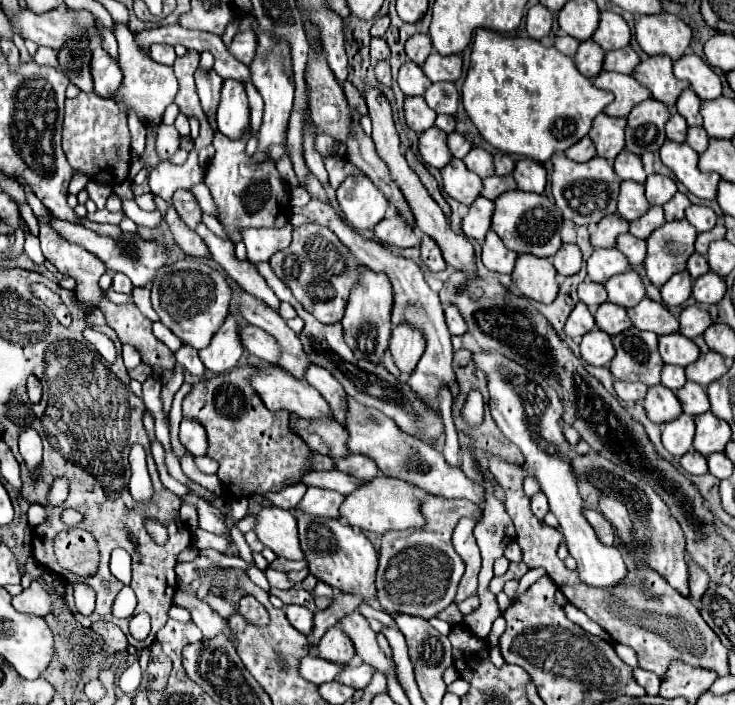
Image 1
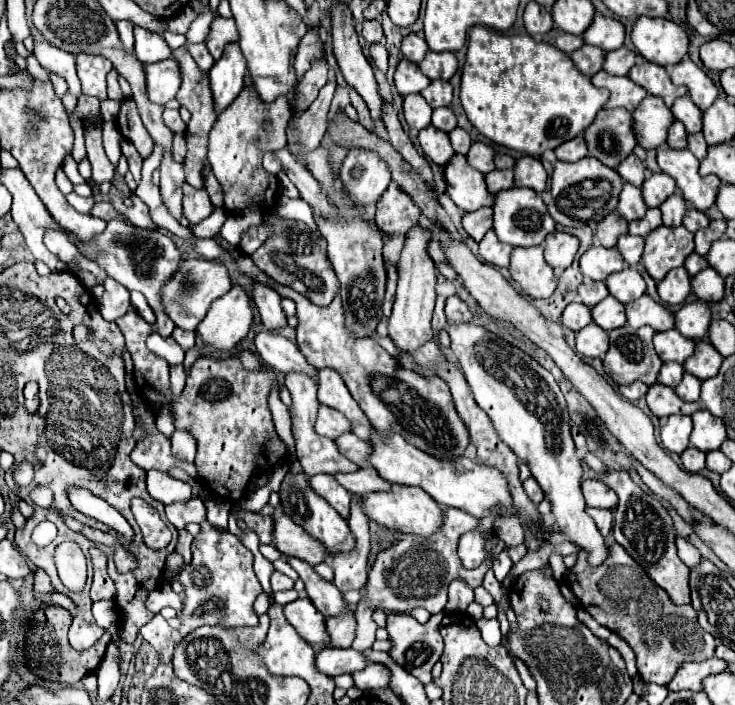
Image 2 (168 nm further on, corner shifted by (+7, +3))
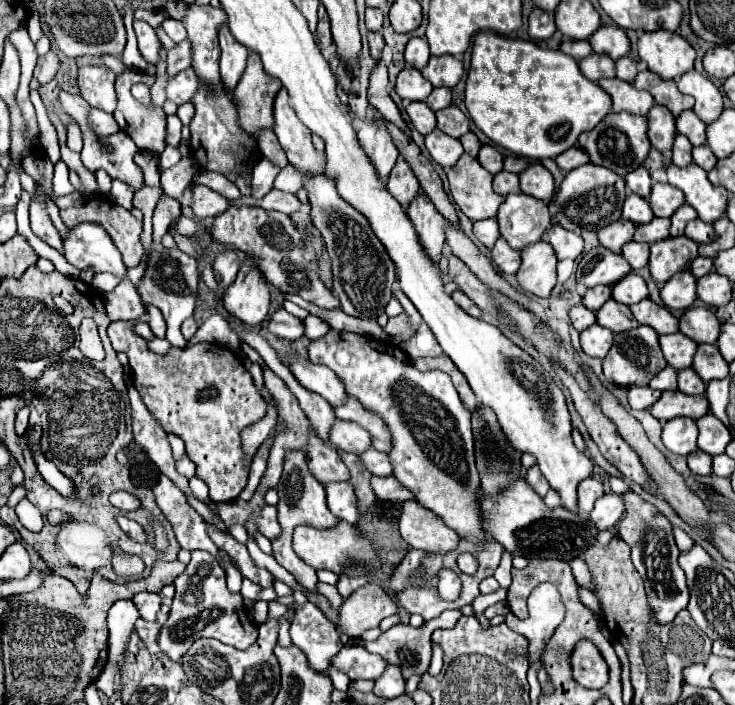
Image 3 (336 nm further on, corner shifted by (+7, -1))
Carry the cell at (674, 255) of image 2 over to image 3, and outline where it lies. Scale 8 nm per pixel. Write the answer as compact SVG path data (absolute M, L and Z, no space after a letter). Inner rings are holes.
M670 237L650 245L650 273L658 285L664 285L674 273L686 271L698 257L698 243L688 237Z

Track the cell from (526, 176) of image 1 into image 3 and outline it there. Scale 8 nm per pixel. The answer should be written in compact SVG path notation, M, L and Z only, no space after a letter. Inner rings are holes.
M532 163L526 171L520 173L520 187L522 187L522 193L532 195L536 199L542 199L542 201L554 199L554 189L556 189L554 177L540 163Z

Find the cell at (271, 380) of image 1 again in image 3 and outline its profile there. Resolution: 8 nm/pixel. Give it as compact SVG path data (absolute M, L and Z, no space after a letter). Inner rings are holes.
M336 419L334 427L330 431L330 443L336 449L362 455L364 451L368 451L372 447L372 437L368 431L364 431L364 427L356 425L352 421Z

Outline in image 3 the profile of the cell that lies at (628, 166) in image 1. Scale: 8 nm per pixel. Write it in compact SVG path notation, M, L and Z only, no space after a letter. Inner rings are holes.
M638 167L638 169L630 171L630 173L626 175L626 185L628 185L628 189L630 189L632 193L642 195L644 199L650 197L652 181L650 181L650 175L648 175L648 171L646 171L644 167Z

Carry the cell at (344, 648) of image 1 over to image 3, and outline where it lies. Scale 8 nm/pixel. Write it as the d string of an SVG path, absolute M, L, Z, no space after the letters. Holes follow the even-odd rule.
M366 583L344 601L344 605L340 607L338 625L342 633L358 639L362 631L378 627L378 623L384 617L396 613L398 613L396 601L380 585Z

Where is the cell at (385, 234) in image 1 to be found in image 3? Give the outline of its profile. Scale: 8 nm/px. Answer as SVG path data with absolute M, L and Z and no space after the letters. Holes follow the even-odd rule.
M400 155L398 161L396 161L396 167L392 169L390 173L390 179L388 179L388 191L400 201L400 205L406 209L408 207L408 201L412 201L420 189L420 183L414 175L414 171L410 169L410 165L406 163L406 159Z

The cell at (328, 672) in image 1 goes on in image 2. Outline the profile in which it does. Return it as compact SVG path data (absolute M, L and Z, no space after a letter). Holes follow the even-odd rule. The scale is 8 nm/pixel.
M326 647L316 655L318 671L324 675L330 675L330 677L360 671L360 667L366 667L366 663L370 663L370 661L364 659L364 655L352 647L350 649Z

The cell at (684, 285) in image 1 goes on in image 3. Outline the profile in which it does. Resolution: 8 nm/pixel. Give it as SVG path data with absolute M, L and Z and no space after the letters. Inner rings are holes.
M690 271L676 273L664 283L660 297L668 309L688 309L696 299L696 277Z

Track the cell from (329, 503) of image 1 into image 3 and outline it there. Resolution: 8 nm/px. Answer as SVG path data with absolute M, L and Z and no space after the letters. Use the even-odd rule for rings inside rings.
M350 481L328 483L324 489L326 489L326 495L328 495L328 507L338 519L344 519L348 523L360 521L358 499L356 499L356 493L354 493Z

